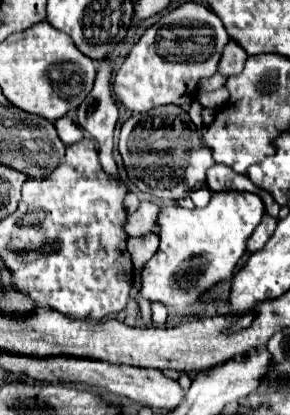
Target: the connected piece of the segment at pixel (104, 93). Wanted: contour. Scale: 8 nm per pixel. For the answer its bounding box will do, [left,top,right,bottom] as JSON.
[77,58,117,174]

